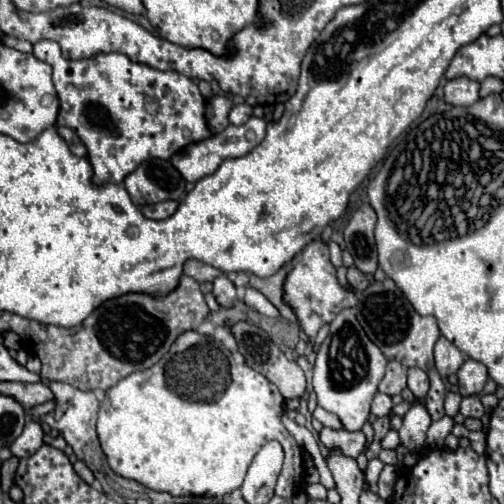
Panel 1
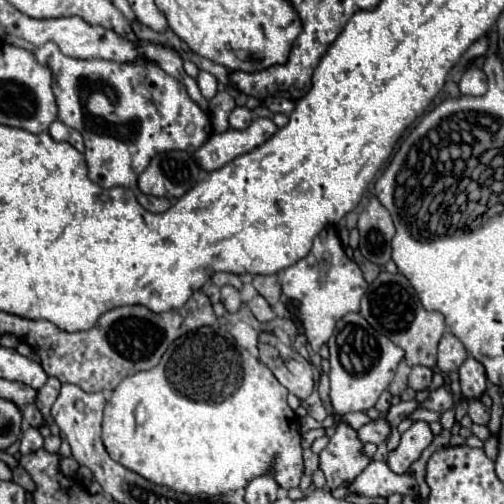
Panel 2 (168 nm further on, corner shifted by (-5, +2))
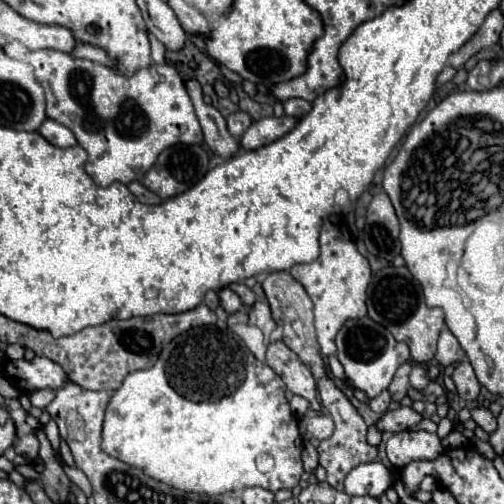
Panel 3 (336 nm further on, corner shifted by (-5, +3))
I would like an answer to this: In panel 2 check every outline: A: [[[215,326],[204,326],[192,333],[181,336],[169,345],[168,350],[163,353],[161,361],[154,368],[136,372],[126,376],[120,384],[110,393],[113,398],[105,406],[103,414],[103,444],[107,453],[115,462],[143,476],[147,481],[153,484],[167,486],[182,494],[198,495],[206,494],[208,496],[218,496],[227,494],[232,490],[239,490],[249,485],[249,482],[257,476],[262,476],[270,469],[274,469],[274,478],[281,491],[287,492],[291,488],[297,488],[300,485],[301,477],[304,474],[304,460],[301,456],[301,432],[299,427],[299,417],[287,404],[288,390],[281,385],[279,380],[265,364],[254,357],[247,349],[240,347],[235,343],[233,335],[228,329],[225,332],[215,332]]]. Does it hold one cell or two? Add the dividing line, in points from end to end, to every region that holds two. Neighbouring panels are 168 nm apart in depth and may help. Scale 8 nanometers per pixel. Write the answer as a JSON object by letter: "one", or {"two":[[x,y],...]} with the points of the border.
{"A":"one"}

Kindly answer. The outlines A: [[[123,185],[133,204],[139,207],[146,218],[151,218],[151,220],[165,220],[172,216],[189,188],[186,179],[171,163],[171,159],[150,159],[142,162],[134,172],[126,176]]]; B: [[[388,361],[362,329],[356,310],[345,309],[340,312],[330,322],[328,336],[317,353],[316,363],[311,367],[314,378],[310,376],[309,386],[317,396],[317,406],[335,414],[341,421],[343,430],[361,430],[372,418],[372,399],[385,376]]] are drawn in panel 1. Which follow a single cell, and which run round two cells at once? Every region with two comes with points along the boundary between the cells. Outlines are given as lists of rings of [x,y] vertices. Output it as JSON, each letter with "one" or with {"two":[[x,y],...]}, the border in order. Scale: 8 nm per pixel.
{"A":{"two":[[178,201],[163,199],[156,203],[145,203],[139,207]]},"B":"one"}

